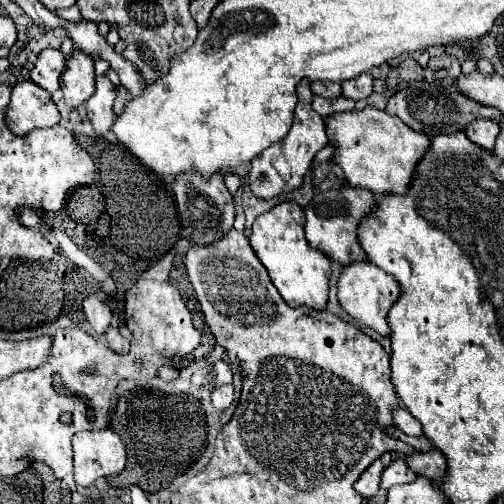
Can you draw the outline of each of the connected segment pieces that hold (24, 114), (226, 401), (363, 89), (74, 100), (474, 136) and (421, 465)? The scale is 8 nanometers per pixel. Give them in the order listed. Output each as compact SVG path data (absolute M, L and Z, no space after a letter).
M20 82L12 88L12 100L10 100L10 106L6 110L6 124L8 128L22 136L22 134L28 134L36 128L50 128L50 126L56 126L60 122L60 110L56 108L56 104L52 102L52 94L42 90L38 84L34 82Z
M226 384L226 386L220 386L212 392L212 404L218 408L218 410L226 410L234 400L234 388L232 384Z
M360 74L354 80L342 82L342 96L352 98L352 100L362 100L372 94L372 76L370 74Z
M74 50L66 62L66 70L60 78L60 90L68 106L84 104L96 92L96 74L94 74L94 56Z
M480 118L480 120L472 122L472 124L468 124L466 130L464 130L464 134L466 134L474 144L478 144L480 148L486 148L486 150L490 150L490 152L492 152L494 144L496 144L498 132L500 132L498 124L492 122L492 120L486 120L486 118Z
M430 450L430 452L414 452L410 456L404 456L406 464L410 470L416 474L422 474L430 480L442 480L446 474L446 458L440 450Z

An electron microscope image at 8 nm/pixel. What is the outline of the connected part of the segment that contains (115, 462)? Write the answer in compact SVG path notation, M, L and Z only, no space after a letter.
M112 430L78 432L72 438L74 448L74 480L90 486L100 476L120 474L126 464L126 448Z

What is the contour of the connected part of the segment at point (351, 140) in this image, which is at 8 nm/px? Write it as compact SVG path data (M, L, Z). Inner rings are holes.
M364 108L360 112L342 112L330 116L326 122L328 138L336 144L334 160L344 170L348 184L366 188L374 194L406 194L410 180L414 180L414 168L418 160L430 148L430 138L422 132L408 128L398 116L390 116L378 108Z

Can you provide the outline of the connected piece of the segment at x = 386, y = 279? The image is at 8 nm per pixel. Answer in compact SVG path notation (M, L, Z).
M360 262L360 264L350 264L342 270L342 276L338 280L338 300L342 308L354 318L378 332L380 336L390 336L390 326L388 326L388 310L392 308L394 300L400 296L400 284L392 280L390 274L380 270L372 262Z

